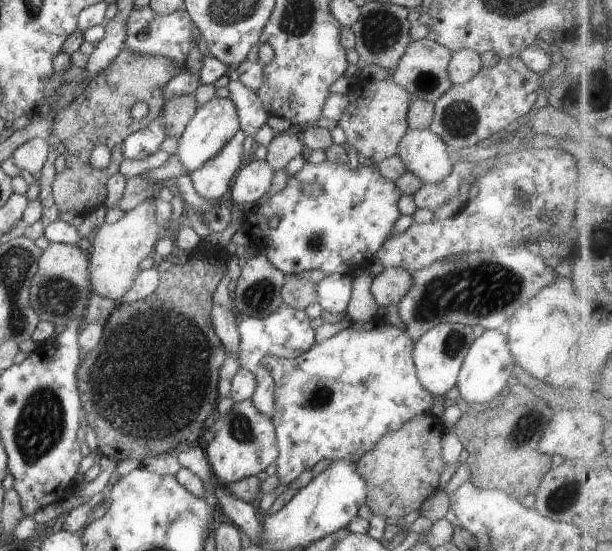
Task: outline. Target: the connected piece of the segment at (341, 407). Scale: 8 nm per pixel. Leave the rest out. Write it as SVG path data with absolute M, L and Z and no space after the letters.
M379 316L367 323L351 322L350 326L339 330L331 338L323 340L318 344L313 344L307 351L299 354L293 359L275 359L274 357L264 357L263 362L270 373L274 383L272 424L274 427L275 443L277 455L272 464L275 466L275 474L279 485L289 485L303 470L311 469L319 460L328 459L330 462L336 459L351 459L355 462L370 450L379 438L383 435L397 430L401 424L408 422L411 418L419 414L430 412L433 396L423 389L418 382L415 366L412 362L412 349L414 342L404 336L402 329L390 326Z

